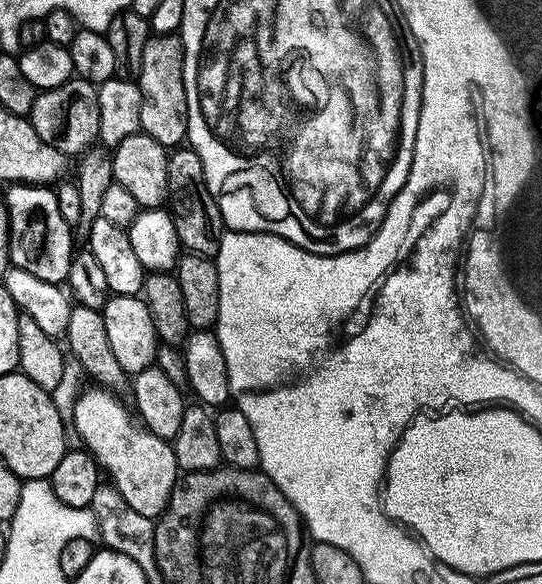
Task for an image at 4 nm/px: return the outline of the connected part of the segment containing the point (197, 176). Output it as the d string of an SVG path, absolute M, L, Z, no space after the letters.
M183 145L172 150L168 161L168 193L166 206L177 229L177 237L188 252L196 255L214 257L219 252L219 242L225 230L221 209L217 209L217 201L207 188L205 169L201 165L201 157L192 151L190 146Z

